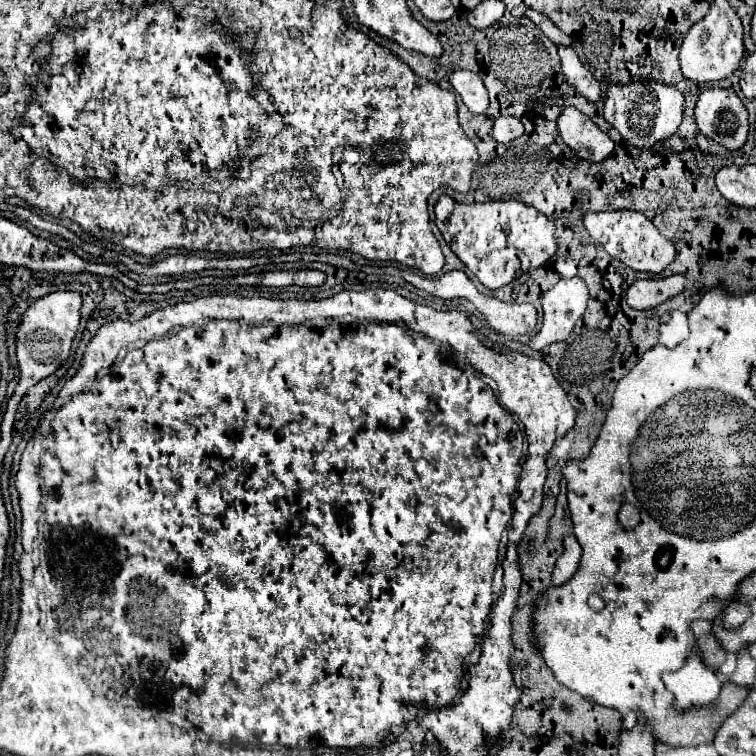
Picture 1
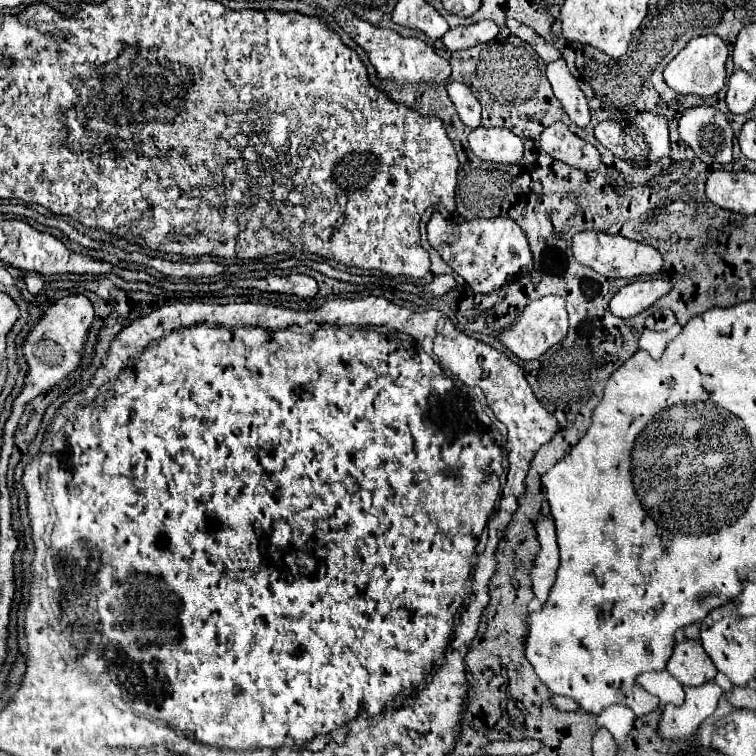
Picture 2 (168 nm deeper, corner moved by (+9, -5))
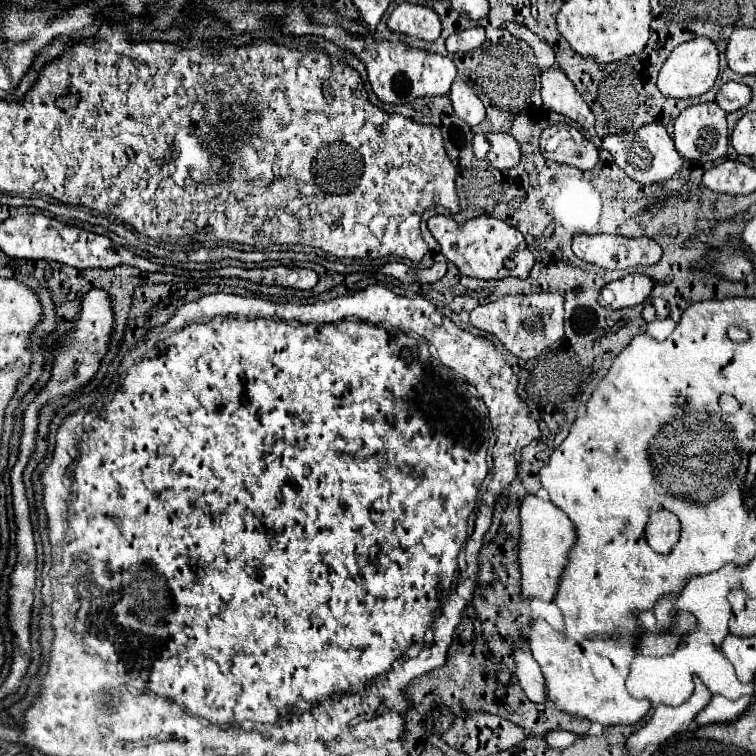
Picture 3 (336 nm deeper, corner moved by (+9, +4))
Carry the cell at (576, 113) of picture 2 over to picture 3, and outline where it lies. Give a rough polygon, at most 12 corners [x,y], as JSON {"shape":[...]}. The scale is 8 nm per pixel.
{"shape":[[557,64],[541,74],[547,108],[585,130],[591,108]]}

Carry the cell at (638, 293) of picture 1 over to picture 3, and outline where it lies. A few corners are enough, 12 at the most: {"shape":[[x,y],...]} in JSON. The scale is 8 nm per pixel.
{"shape":[[647,274],[607,284],[599,304],[611,310],[643,304],[653,290]]}

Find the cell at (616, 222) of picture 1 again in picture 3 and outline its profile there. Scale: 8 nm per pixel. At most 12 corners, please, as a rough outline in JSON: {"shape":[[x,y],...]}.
{"shape":[[579,234],[573,252],[607,270],[651,266],[661,246],[647,238]]}

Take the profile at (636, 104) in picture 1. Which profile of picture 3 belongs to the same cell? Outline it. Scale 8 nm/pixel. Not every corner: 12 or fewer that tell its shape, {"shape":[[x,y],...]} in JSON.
{"shape":[[659,122],[603,136],[603,148],[641,184],[683,164]]}

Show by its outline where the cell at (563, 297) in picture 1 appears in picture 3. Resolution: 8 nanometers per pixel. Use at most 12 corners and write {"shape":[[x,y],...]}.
{"shape":[[559,292],[505,296],[469,322],[529,360],[563,336]]}

